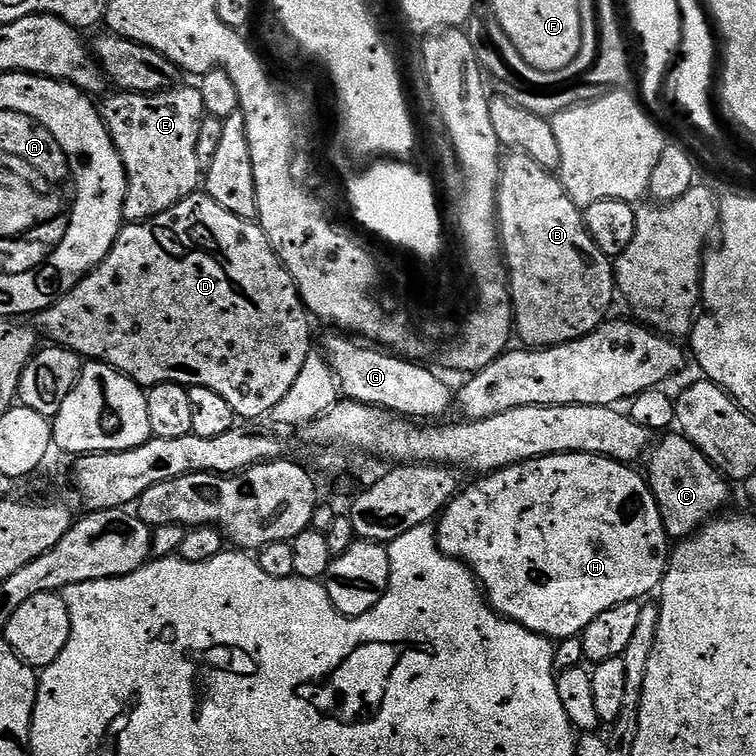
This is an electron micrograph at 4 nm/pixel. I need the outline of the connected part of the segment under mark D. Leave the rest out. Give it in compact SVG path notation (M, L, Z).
M203 190L193 192L182 202L154 218L125 223L104 261L97 264L87 276L81 276L79 282L64 297L51 304L45 312L39 313L38 320L41 324L39 327L42 332L44 327L44 332L52 339L49 341L53 345L68 348L85 361L108 364L141 386L182 384L188 388L214 390L214 394L222 394L222 398L230 402L230 410L234 410L237 417L244 419L245 416L248 420L256 420L259 416L267 417L274 406L278 406L278 402L286 398L290 386L294 386L298 373L302 371L302 362L306 362L309 352L314 348L313 321L308 309L304 307L300 287L296 285L284 263L276 257L276 251L270 246L259 223L256 220L238 218L238 214L230 214L230 210L218 206L218 202L214 202L214 198L210 198Z

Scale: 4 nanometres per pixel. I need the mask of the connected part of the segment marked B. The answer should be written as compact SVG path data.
M521 152L505 155L500 162L500 185L496 191L496 218L502 255L510 277L514 332L529 349L552 348L590 334L609 315L612 292L617 291L613 261L590 238L584 228L584 214L568 197L556 172L548 172L534 158Z

